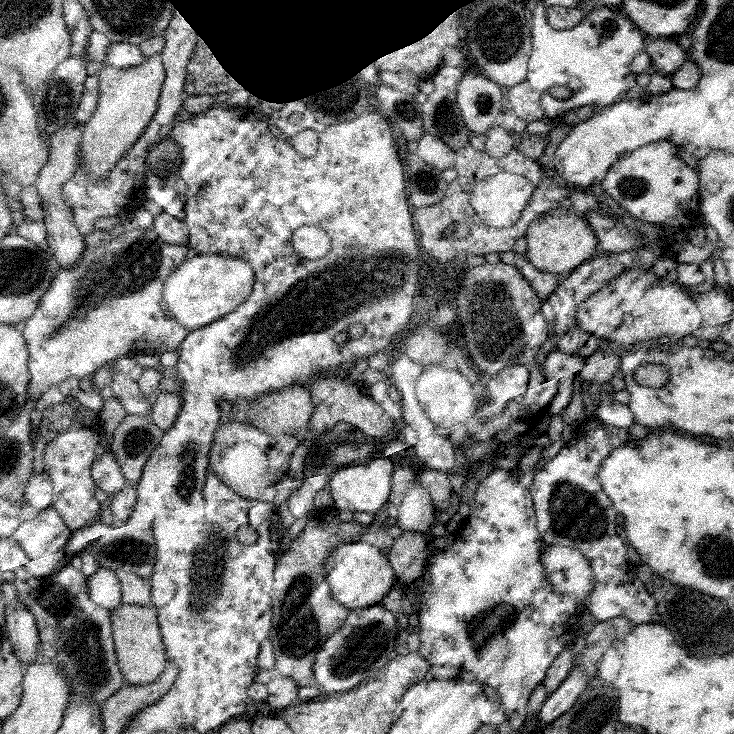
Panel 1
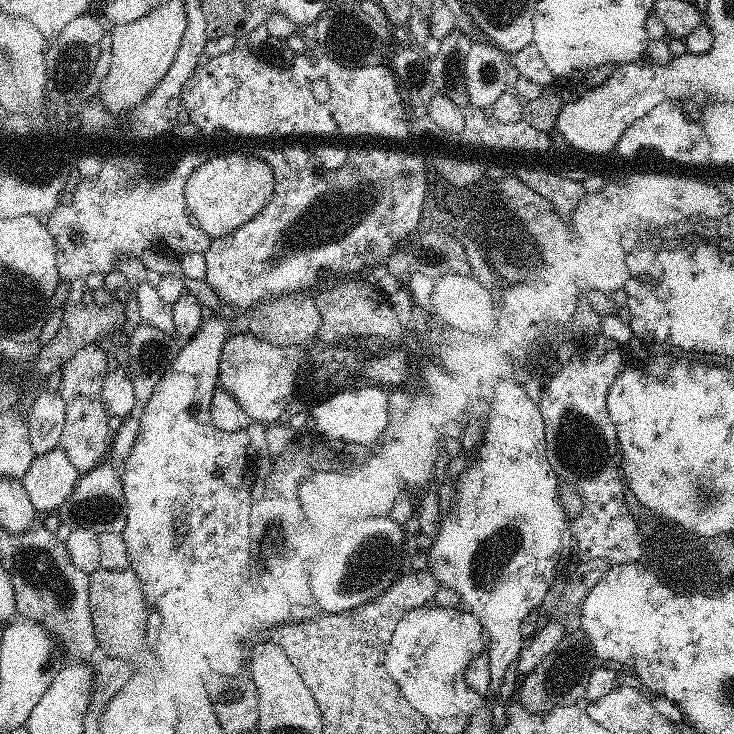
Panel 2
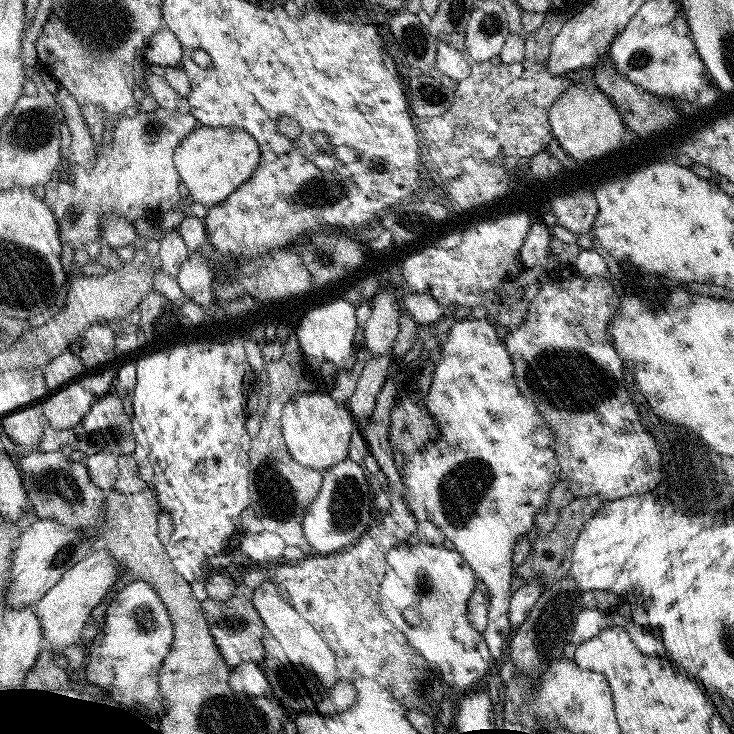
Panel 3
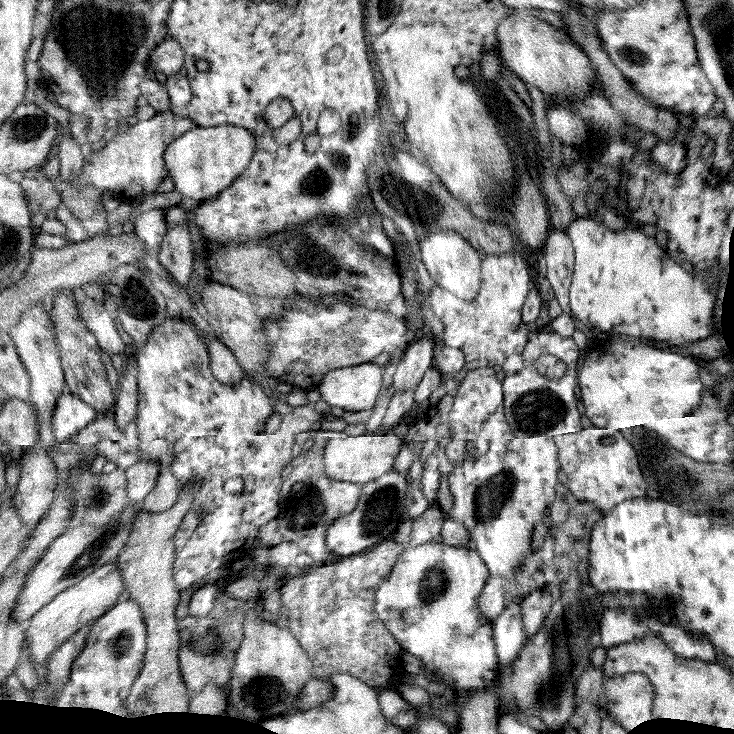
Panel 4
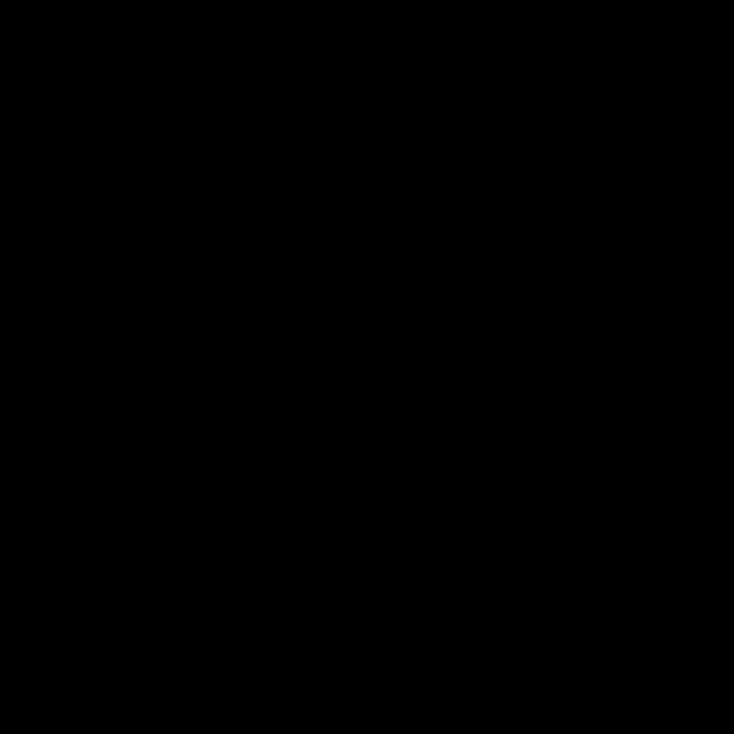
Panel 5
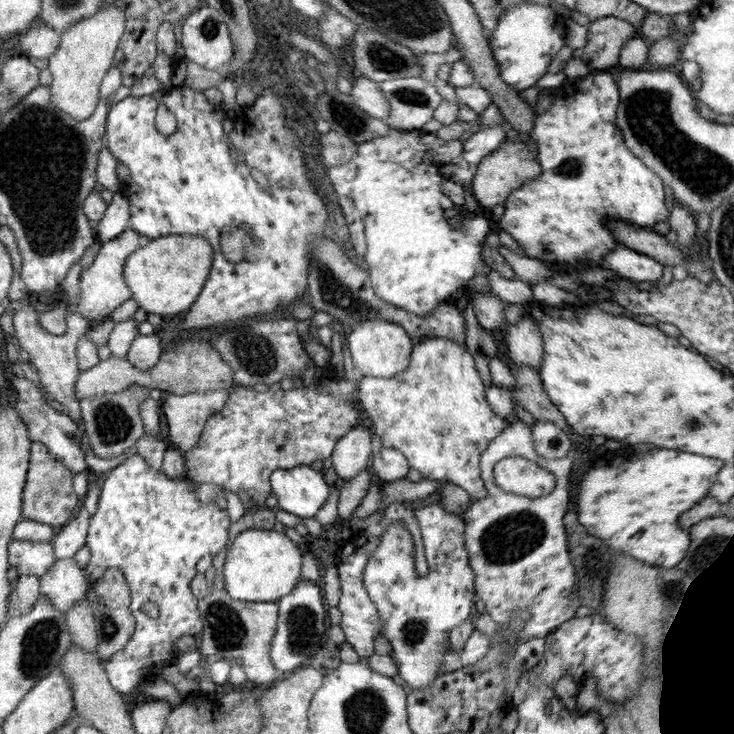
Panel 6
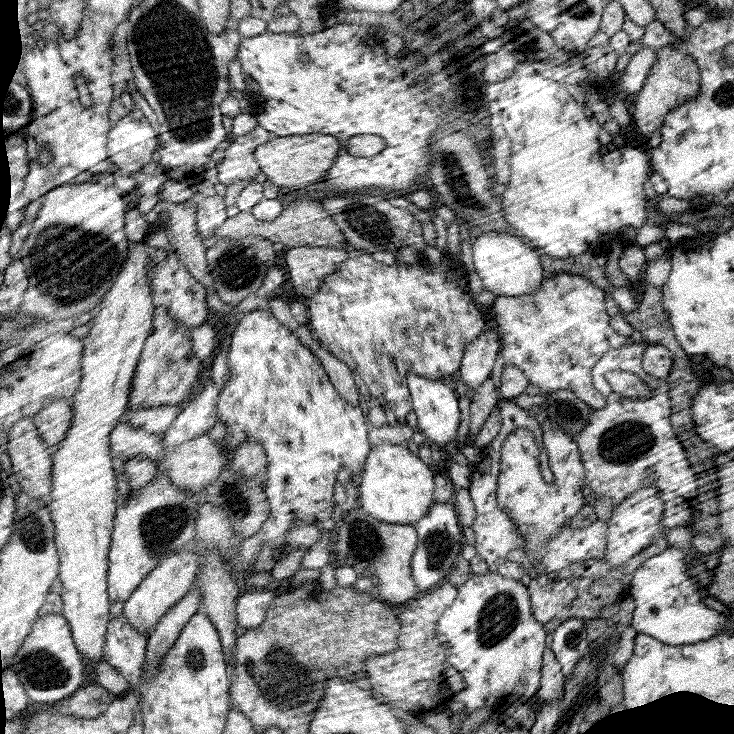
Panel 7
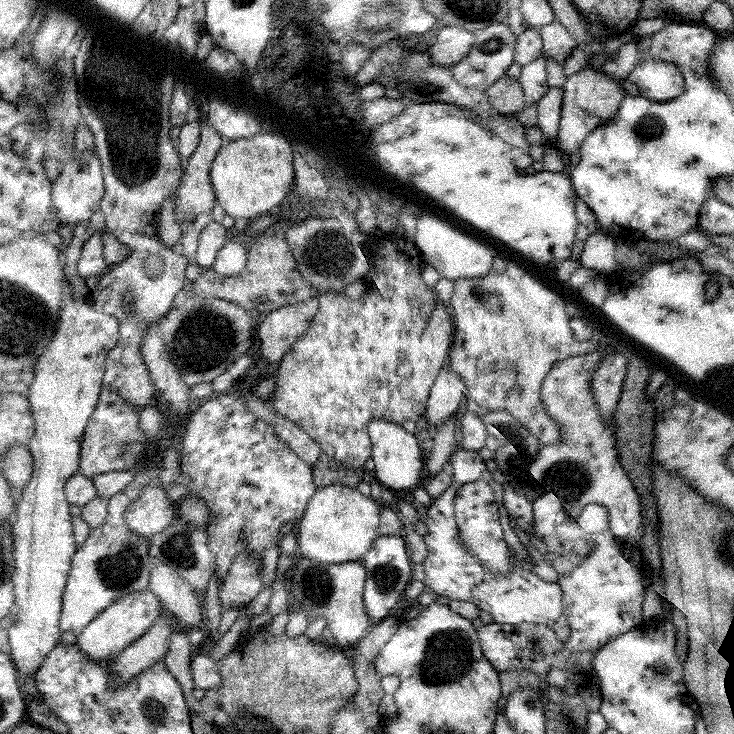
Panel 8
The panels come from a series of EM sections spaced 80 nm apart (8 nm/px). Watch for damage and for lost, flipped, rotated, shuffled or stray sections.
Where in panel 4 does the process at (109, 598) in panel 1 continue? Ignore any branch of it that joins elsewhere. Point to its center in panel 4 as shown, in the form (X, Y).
(144, 477)

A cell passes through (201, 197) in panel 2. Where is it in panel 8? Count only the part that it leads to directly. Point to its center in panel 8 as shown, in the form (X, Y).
(251, 178)

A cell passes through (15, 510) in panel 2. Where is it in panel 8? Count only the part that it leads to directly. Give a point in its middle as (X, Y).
(18, 466)

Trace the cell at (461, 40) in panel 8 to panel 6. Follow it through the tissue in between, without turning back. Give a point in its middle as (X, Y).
(368, 99)

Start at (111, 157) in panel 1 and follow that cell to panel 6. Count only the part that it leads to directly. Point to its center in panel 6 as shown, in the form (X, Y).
(88, 52)

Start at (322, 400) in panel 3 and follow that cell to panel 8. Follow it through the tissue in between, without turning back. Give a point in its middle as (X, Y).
(342, 526)

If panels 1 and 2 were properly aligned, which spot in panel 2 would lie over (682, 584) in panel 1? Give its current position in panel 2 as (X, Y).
(666, 522)

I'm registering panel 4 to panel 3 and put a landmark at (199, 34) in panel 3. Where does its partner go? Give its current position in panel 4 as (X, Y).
(204, 44)

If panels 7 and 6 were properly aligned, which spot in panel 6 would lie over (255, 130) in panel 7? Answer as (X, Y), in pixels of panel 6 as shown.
(124, 229)

